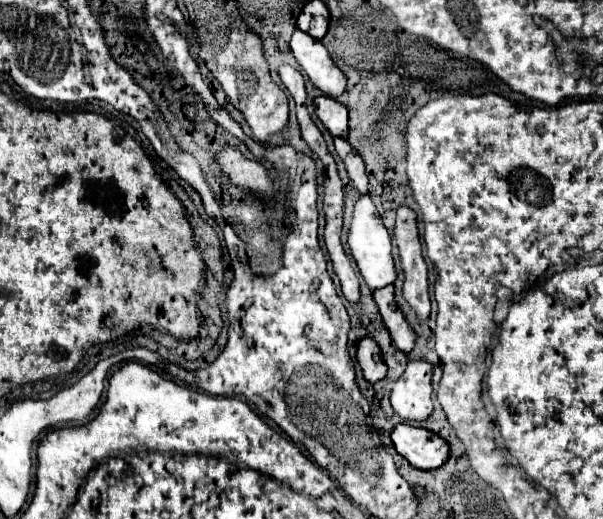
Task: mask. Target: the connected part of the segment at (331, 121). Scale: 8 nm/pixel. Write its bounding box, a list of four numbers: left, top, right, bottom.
[314,96,348,138]

